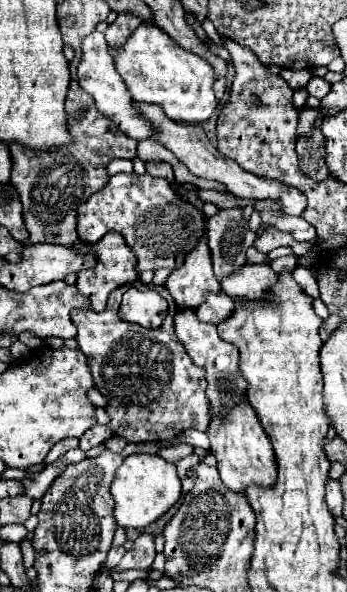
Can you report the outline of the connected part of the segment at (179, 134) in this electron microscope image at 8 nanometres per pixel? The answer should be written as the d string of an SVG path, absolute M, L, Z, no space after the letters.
M136 103L138 111L142 115L146 115L146 119L150 123L154 123L156 131L158 131L158 137L156 141L162 143L164 147L168 147L188 169L190 173L194 173L196 177L202 177L202 179L212 179L212 181L218 181L218 183L224 183L226 189L236 195L236 197L242 197L242 199L278 199L280 205L282 205L282 211L286 215L302 215L302 211L306 209L306 197L302 195L302 191L294 189L294 187L282 187L282 183L276 183L274 179L262 179L258 175L252 175L248 171L244 171L238 163L222 157L218 153L218 149L210 143L210 139L206 137L204 129L200 125L184 125L184 123L174 123L172 119L166 119L164 111L160 107L154 107L154 105L146 105L146 103Z

